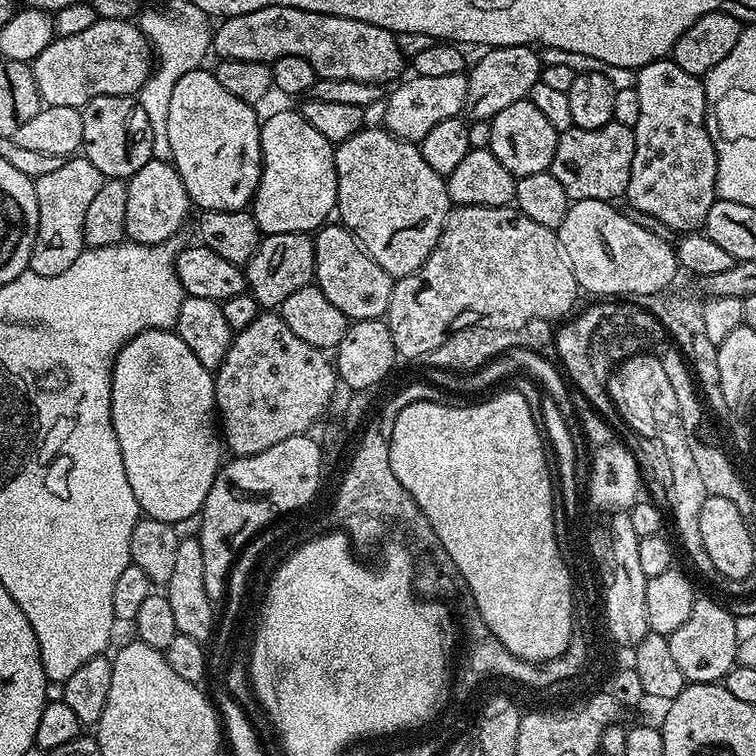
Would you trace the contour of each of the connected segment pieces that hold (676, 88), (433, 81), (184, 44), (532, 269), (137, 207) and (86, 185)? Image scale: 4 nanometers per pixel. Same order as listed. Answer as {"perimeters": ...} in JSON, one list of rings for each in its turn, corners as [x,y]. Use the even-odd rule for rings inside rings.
{"perimeters":[[[[671,58],[655,60],[635,73],[638,122],[634,134],[634,162],[626,193],[641,217],[649,216],[675,234],[699,233],[716,194],[716,151],[706,127],[708,107],[703,79],[686,74]]],[[[464,72],[441,74],[438,78],[422,78],[415,74],[409,77],[409,80],[401,79],[389,96],[387,93],[382,104],[382,109],[384,108],[382,124],[400,140],[418,142],[426,138],[426,134],[433,126],[438,126],[438,122],[446,122],[446,118],[457,118],[465,111],[468,78]]],[[[185,3],[181,12],[144,12],[138,16],[140,33],[152,45],[154,67],[148,75],[148,81],[141,86],[138,99],[142,110],[146,110],[146,118],[150,118],[150,130],[153,141],[164,140],[166,118],[170,114],[170,97],[174,95],[174,85],[182,74],[190,74],[190,70],[201,67],[205,63],[204,55],[209,55],[212,47],[213,29],[209,17],[205,16],[198,6]]],[[[462,204],[449,211],[430,258],[426,258],[414,274],[401,276],[393,283],[386,319],[397,353],[403,359],[405,356],[408,360],[420,360],[446,342],[449,333],[464,328],[479,326],[501,334],[515,328],[515,332],[523,329],[532,319],[559,321],[577,307],[576,292],[578,285],[570,258],[566,258],[566,250],[562,250],[553,229],[538,226],[538,222],[526,218],[515,206],[495,208]]],[[[159,158],[148,160],[146,166],[138,170],[138,174],[128,177],[126,181],[128,189],[126,190],[126,230],[124,234],[131,243],[167,244],[173,239],[172,235],[183,226],[184,219],[188,216],[190,201],[186,186],[178,174],[176,165],[167,159],[164,160],[159,160]]],[[[83,154],[65,159],[58,170],[35,177],[36,197],[38,198],[38,230],[36,244],[28,259],[28,268],[34,274],[53,276],[62,274],[74,266],[74,258],[85,251],[84,223],[90,202],[102,190],[106,177]]]]}

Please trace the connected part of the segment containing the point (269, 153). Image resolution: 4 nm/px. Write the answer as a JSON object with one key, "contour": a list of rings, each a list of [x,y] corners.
{"contour":[[[298,110],[276,112],[260,126],[260,149],[264,169],[258,182],[258,190],[250,205],[252,217],[258,222],[264,236],[290,234],[291,232],[315,233],[336,212],[338,178],[336,177],[335,147]]]}

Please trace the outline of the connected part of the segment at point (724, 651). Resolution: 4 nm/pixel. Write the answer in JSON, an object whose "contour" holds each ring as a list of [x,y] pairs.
{"contour":[[[697,598],[690,610],[690,618],[686,618],[686,622],[678,626],[678,630],[667,636],[670,654],[678,670],[682,670],[685,681],[694,684],[714,684],[723,681],[724,675],[737,663],[736,624],[737,617],[733,616],[723,603]]]}

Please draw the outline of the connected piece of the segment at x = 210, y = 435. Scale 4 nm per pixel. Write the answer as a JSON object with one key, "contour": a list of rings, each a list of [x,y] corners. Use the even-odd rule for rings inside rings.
{"contour":[[[166,328],[138,333],[116,353],[112,366],[112,429],[122,450],[126,478],[141,513],[147,519],[180,526],[183,520],[199,517],[206,494],[220,473],[222,440],[218,435],[216,381],[213,373],[182,342],[180,335]]]}

